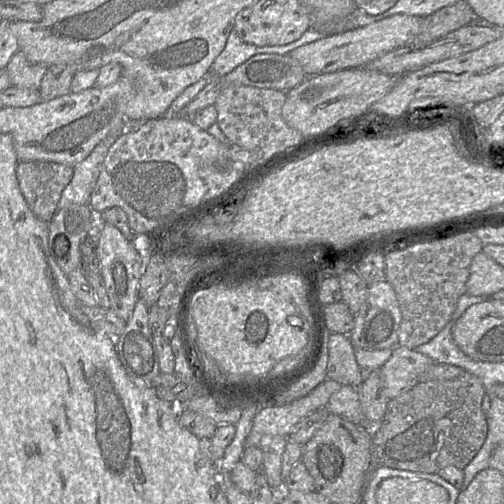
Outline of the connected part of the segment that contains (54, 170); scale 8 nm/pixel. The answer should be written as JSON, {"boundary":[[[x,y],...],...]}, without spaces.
{"boundary":[[[47,161],[18,162],[16,178],[31,211],[49,223],[61,194],[73,176],[74,167]]]}

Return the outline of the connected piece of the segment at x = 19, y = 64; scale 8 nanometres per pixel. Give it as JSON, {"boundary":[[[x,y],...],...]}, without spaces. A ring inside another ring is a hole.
{"boundary":[[[17,51],[5,67],[11,86],[39,90],[43,75],[49,65],[33,64],[26,56]]]}

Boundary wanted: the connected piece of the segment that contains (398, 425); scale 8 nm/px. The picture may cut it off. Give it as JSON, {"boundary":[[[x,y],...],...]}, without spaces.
{"boundary":[[[466,372],[454,380],[420,382],[389,401],[382,421],[373,432],[373,463],[393,469],[438,473],[447,466],[464,469],[478,454],[488,436],[487,417],[482,409],[486,388],[475,375]]]}

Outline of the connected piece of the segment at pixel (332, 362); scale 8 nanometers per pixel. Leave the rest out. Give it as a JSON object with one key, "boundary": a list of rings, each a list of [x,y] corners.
{"boundary":[[[331,333],[328,341],[327,379],[359,388],[365,372],[359,367],[348,335]]]}

